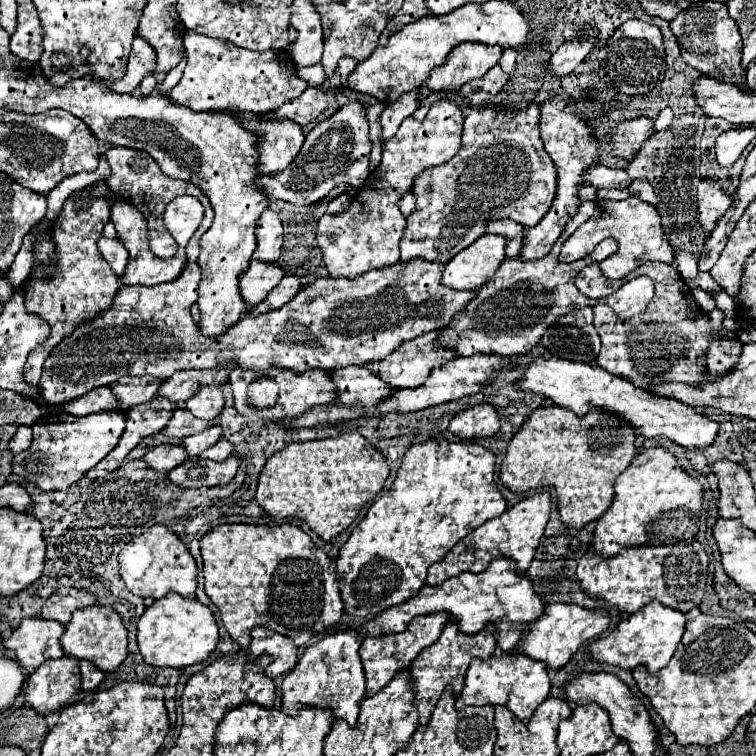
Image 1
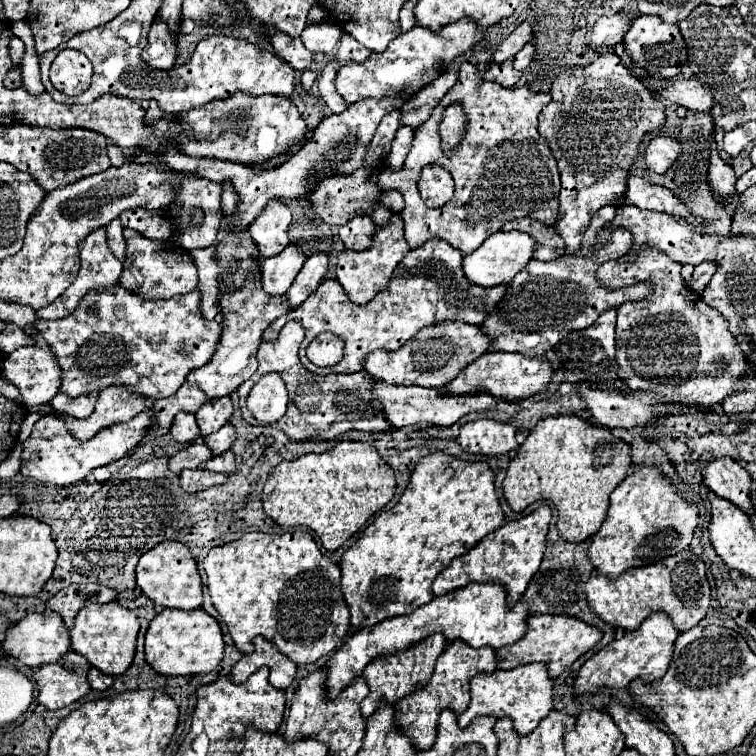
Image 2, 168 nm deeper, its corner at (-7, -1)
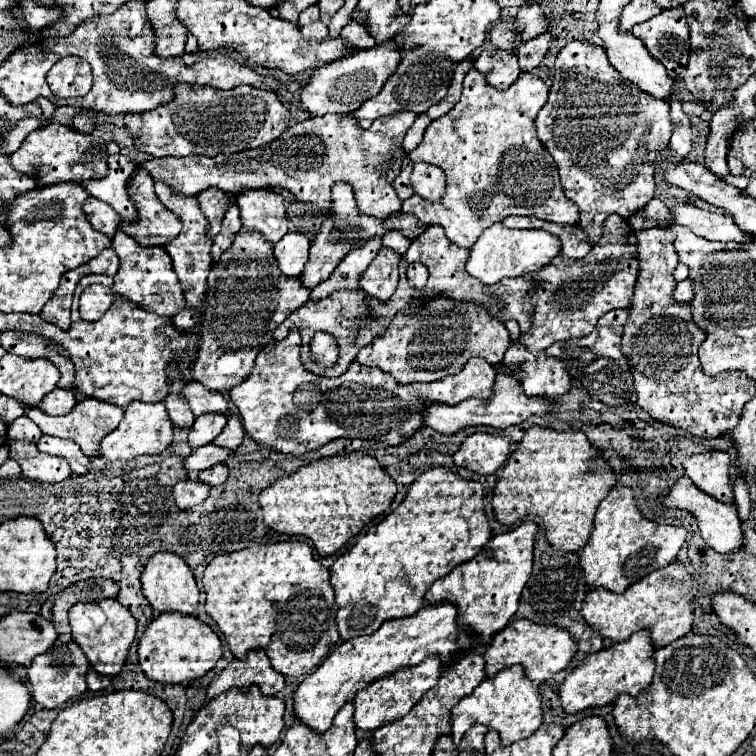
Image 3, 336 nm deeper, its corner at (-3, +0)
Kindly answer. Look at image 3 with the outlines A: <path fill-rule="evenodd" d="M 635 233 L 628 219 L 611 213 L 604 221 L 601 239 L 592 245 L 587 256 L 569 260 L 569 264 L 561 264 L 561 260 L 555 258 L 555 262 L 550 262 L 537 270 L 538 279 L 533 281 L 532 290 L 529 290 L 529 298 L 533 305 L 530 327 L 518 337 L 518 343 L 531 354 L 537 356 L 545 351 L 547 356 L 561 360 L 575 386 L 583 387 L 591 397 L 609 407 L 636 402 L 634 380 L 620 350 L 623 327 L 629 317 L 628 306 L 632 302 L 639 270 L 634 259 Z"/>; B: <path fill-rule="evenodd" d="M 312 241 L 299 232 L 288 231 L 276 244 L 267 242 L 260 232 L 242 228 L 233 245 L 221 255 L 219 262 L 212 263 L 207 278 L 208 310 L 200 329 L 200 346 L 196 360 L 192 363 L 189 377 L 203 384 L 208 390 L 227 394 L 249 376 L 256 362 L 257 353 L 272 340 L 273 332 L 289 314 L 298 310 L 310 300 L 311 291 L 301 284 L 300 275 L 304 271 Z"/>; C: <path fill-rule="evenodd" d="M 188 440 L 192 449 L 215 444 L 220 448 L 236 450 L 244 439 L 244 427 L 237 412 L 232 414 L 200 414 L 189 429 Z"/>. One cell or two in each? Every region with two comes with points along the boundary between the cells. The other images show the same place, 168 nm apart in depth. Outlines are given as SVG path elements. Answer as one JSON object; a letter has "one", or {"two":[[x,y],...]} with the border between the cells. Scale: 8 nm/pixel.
{"A":{"two":[[627,308],[610,309],[587,335],[556,341],[544,350]]},"B":{"two":[[274,245],[272,247],[272,254],[278,269],[286,277],[299,277]]},"C":{"two":[[228,415],[220,434],[212,443]]}}

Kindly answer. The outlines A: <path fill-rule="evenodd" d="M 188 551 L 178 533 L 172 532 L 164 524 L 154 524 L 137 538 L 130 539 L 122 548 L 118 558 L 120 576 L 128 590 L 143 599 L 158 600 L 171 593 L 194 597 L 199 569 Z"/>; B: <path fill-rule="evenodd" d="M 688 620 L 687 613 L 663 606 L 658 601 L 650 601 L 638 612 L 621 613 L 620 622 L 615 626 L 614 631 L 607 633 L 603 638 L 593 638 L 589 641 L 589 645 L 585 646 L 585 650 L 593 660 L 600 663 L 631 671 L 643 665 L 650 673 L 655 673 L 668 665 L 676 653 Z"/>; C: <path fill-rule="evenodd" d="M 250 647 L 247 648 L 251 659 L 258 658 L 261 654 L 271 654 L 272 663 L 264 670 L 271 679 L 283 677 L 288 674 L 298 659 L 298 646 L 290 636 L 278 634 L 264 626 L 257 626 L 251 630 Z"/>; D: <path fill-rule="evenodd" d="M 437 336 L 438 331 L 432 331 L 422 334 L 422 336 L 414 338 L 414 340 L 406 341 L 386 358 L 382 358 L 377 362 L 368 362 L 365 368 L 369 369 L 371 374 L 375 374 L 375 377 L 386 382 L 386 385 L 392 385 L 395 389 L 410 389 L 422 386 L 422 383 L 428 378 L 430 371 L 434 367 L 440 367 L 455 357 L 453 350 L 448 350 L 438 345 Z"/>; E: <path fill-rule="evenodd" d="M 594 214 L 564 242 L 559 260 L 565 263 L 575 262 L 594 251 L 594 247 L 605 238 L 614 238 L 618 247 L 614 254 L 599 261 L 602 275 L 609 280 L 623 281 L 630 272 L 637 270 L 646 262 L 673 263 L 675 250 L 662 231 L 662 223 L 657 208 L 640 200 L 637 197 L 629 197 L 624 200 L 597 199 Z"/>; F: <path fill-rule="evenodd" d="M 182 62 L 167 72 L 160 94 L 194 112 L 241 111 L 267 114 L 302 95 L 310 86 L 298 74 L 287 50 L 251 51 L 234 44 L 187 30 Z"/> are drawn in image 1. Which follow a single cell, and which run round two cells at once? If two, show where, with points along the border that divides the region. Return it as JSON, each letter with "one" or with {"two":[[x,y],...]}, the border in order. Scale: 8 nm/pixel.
{"A":"one","B":"one","C":"one","D":"one","E":"one","F":{"two":[[185,53],[183,74],[168,91],[167,95]]}}

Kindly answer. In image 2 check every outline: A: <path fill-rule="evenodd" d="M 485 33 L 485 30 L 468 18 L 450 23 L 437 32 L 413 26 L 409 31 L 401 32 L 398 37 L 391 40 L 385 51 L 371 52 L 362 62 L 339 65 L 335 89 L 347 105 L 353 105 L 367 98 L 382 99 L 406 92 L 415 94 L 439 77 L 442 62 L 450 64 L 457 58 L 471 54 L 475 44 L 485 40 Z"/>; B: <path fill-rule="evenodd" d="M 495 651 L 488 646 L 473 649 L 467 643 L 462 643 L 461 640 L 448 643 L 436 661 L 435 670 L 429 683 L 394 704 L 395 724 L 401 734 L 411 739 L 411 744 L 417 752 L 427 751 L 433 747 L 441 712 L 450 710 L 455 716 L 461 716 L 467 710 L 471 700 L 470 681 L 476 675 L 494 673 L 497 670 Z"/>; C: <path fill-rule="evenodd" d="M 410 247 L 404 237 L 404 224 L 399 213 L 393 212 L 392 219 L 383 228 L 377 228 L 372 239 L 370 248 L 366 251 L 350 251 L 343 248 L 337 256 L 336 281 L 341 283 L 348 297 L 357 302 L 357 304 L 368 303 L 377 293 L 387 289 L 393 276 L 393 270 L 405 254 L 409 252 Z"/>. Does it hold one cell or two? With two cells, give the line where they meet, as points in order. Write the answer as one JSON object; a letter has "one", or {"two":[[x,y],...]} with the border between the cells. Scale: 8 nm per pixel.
{"A":"one","B":"one","C":"one"}

